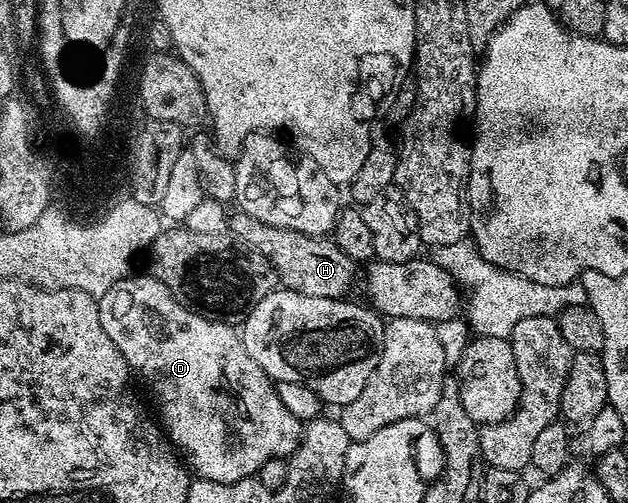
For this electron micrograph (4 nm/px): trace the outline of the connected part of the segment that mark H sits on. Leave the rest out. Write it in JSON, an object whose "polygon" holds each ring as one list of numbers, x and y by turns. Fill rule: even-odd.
{"polygon":[[254,222,253,229,255,229,253,247,271,260,282,288,292,289,293,292,312,299,342,298,350,294,347,292,355,281,357,263,349,255,345,255,345,251,341,251,341,247,337,247,334,240,298,233,293,229,278,229,277,226,261,222]]}

